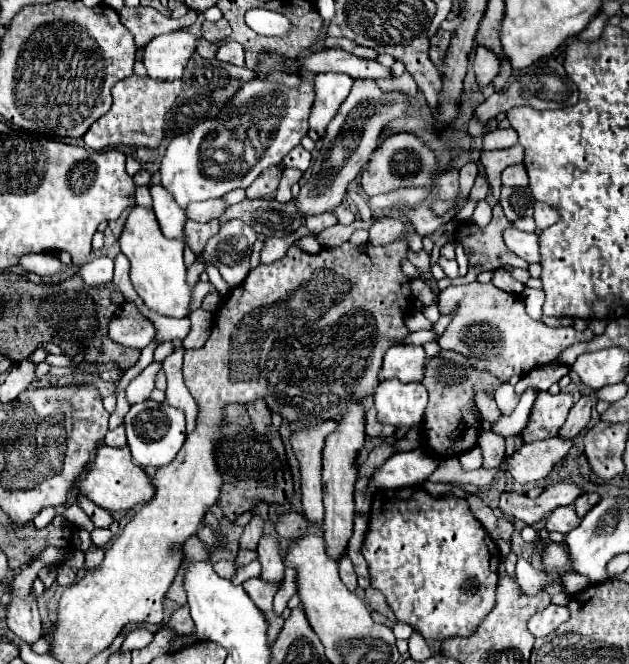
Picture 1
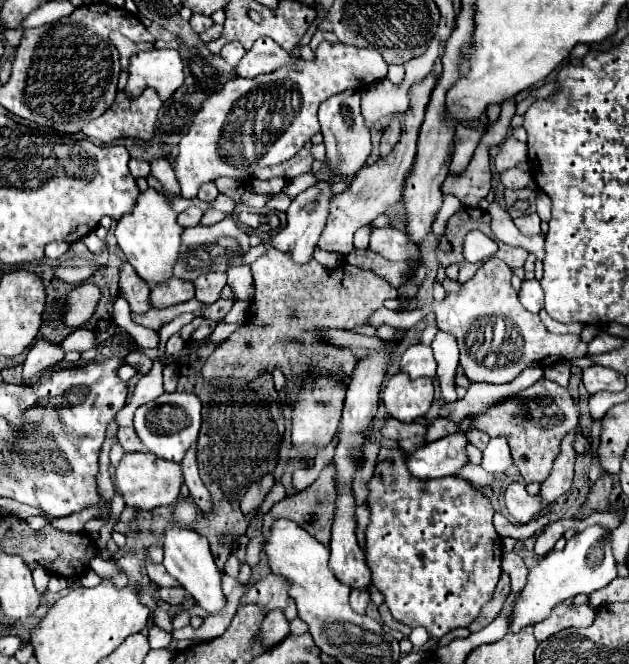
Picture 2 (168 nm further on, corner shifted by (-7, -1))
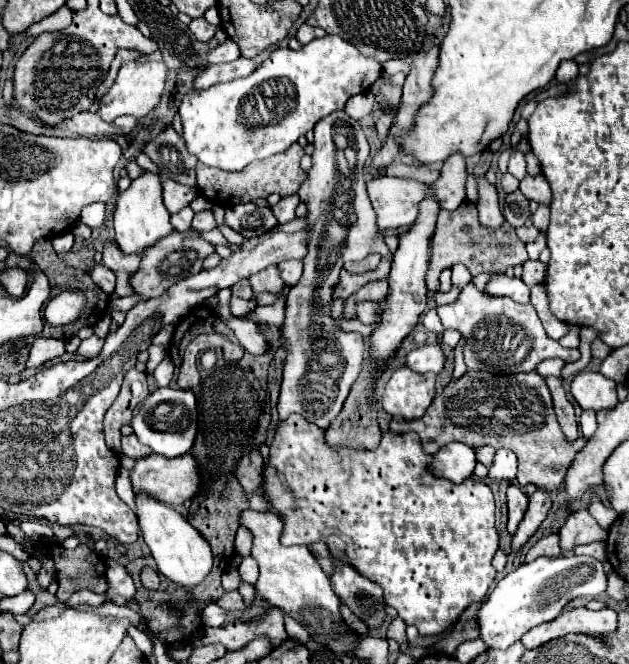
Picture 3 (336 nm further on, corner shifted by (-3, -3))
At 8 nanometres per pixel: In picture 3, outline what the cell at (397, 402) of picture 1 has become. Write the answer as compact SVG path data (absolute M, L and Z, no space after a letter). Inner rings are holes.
M408 366L394 370L390 376L382 406L384 410L398 420L418 420L424 416L436 394L436 374L416 374Z

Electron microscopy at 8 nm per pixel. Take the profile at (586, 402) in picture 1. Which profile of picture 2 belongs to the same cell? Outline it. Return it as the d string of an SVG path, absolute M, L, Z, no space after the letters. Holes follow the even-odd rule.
M576 430L568 432L568 436L564 436L562 444L560 444L560 454L554 460L554 468L550 472L550 476L546 478L546 482L542 484L542 498L544 504L554 502L560 494L568 492L572 486L572 478L574 478L574 460L576 460L576 452L574 452L574 440L576 440Z

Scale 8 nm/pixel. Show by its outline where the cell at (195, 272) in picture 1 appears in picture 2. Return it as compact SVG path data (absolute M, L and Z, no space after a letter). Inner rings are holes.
M225 272L201 274L195 281L195 298L207 306L220 298L222 288L227 284Z

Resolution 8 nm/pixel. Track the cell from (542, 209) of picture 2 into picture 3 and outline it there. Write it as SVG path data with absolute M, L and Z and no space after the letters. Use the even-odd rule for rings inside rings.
M526 174L520 180L520 190L524 196L528 196L528 200L534 200L538 204L550 204L550 200L552 200L550 184L542 174L538 174L538 176Z

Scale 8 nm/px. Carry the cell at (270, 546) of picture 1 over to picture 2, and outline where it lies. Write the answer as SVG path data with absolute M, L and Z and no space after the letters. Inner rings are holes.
M268 574L260 582L252 584L250 590L242 596L240 602L254 602L264 606L266 610L282 608L288 620L294 620L298 616L296 602L292 602L288 594L288 580L280 578L280 574Z

